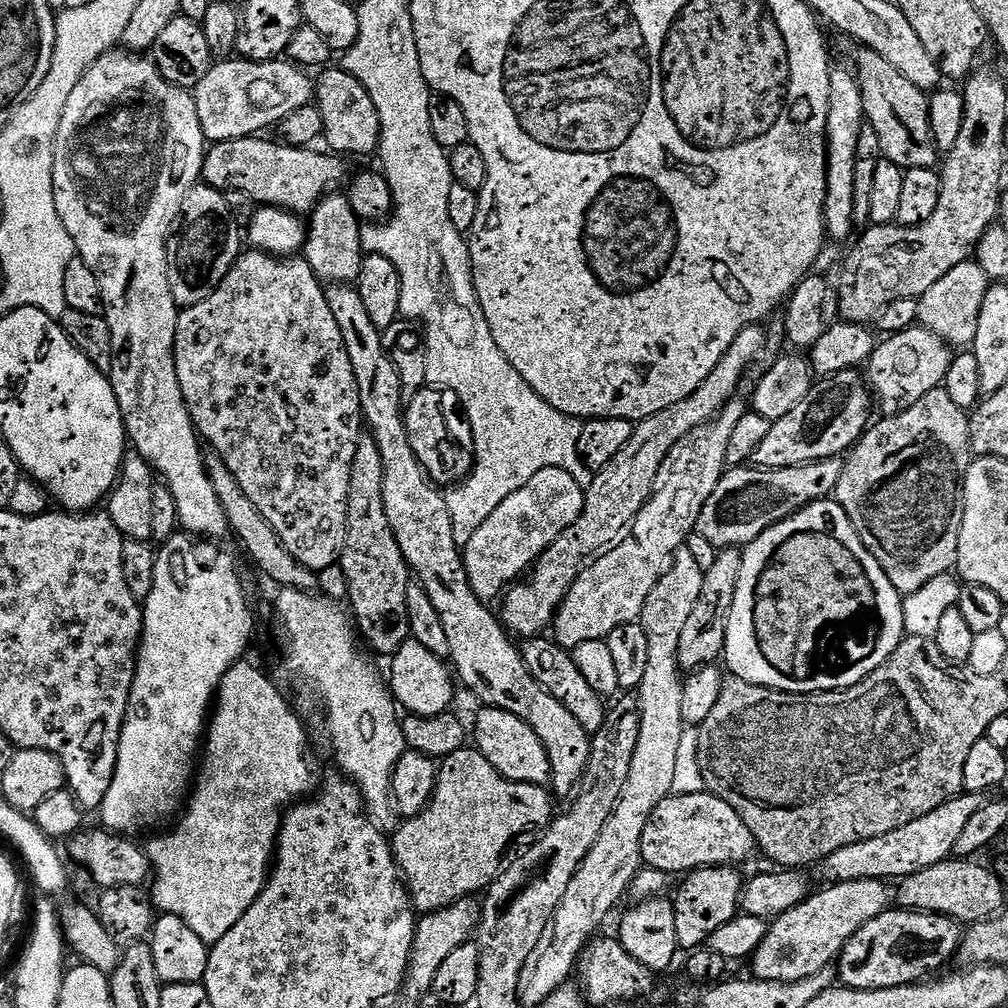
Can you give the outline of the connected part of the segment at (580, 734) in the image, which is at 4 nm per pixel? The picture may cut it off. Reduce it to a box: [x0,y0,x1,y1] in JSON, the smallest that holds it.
[327,284,592,797]

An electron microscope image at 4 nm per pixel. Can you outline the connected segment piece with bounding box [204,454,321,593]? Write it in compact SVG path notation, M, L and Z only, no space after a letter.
M208 454L205 455L204 464L208 468L210 482L214 482L214 490L218 493L218 500L222 502L222 508L226 510L228 515L228 527L234 536L236 532L237 538L244 543L244 548L248 551L249 558L256 563L257 570L266 579L273 580L277 589L293 588L294 590L315 593L319 589L316 587L319 586L321 577L314 570L302 566L302 562L298 562L286 550L286 546L282 546L282 538L278 538L278 534L274 534L274 528L270 526L270 522L266 522L266 518L262 518L258 506L254 506L254 502L250 502L250 498L246 498L246 494L242 494L242 486L238 486L234 474L230 474L230 470L226 470L226 462L222 462L220 456Z

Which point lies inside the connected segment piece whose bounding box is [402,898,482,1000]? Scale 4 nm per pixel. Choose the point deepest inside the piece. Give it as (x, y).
(437, 934)

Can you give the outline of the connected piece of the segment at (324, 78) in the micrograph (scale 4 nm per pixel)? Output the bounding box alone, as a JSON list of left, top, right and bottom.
[314,66,380,157]

